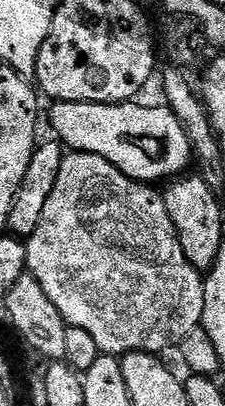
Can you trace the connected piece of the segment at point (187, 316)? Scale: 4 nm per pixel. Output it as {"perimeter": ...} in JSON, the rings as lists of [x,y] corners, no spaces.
{"perimeter":[[[70,152],[63,157],[60,172],[56,176],[56,188],[52,188],[52,196],[48,196],[48,204],[44,204],[40,224],[36,224],[36,232],[32,232],[32,236],[25,239],[25,243],[28,273],[40,282],[40,288],[44,288],[48,300],[56,304],[56,309],[60,311],[60,316],[67,326],[84,328],[84,332],[90,333],[92,340],[96,340],[96,348],[103,354],[121,356],[142,350],[145,354],[161,355],[162,350],[173,351],[178,348],[188,332],[202,325],[204,278],[199,270],[188,264],[188,258],[184,256],[184,248],[180,248],[178,233],[172,224],[172,216],[168,216],[168,208],[161,193],[153,185],[124,176],[124,172],[120,172],[100,156]]]}

